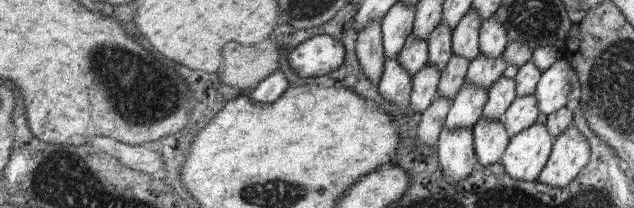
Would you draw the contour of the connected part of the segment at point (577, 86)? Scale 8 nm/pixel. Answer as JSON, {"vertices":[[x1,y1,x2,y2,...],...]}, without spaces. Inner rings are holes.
{"vertices":[[557,59,541,73,534,94,540,112,549,116,582,98,581,78,566,59]]}

